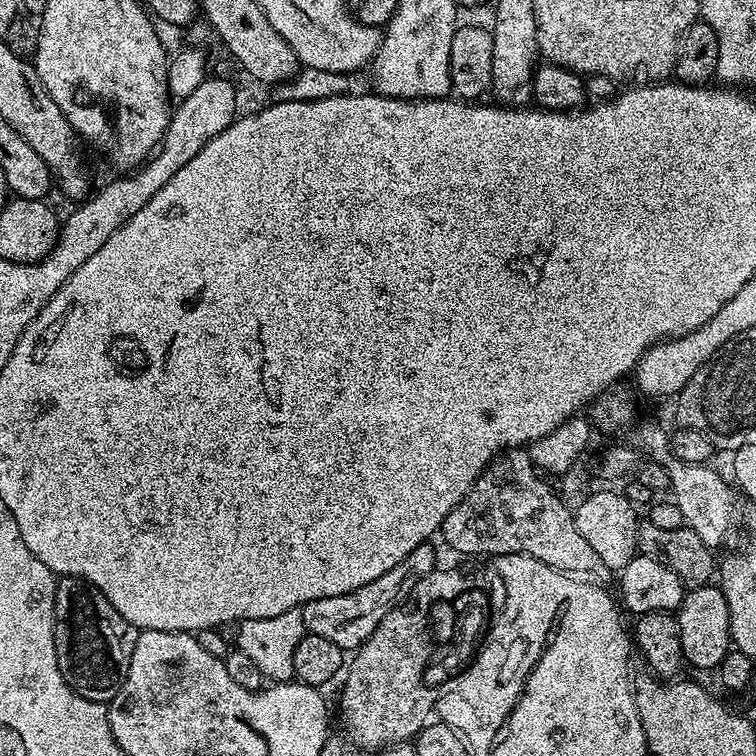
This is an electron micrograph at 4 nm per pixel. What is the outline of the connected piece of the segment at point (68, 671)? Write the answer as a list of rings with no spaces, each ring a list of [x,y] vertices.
[[[62,576],[55,581],[52,609],[56,615],[54,646],[62,678],[82,698],[112,701],[130,670],[138,629],[126,622],[98,589],[78,576]]]

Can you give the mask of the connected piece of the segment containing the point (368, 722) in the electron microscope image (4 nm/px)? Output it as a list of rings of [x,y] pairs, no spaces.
[[[437,566],[432,569],[422,582],[412,588],[412,595],[403,601],[399,608],[390,610],[382,622],[378,622],[378,630],[366,638],[366,642],[355,649],[353,658],[346,668],[343,677],[344,689],[340,692],[340,720],[344,723],[347,739],[355,747],[365,750],[390,748],[394,744],[406,744],[415,741],[416,736],[429,723],[434,712],[434,693],[422,686],[421,665],[424,664],[424,608],[436,600],[436,596],[452,596],[452,592],[460,592],[469,577],[456,568]]]

